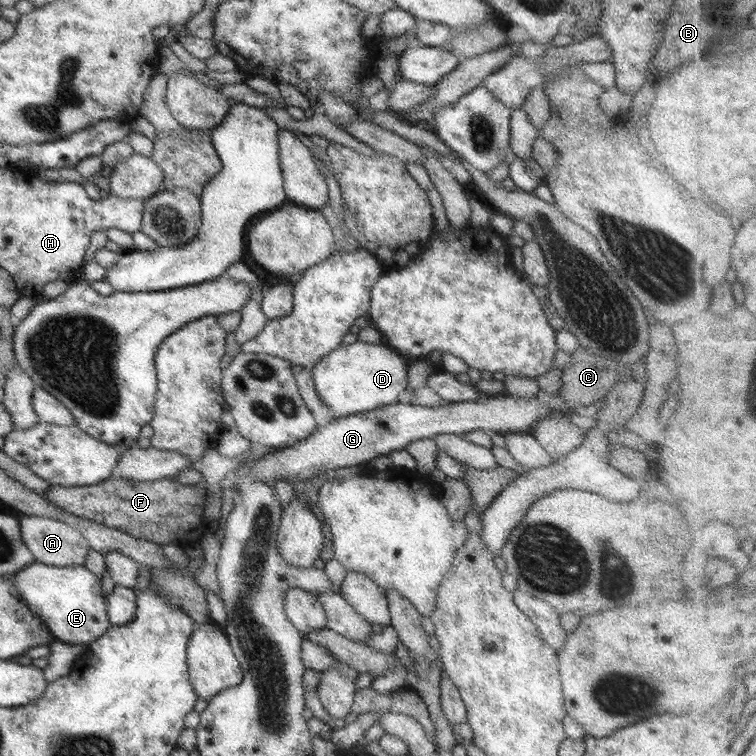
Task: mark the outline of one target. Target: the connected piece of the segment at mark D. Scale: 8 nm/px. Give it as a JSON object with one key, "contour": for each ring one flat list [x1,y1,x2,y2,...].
{"contour":[[356,342,348,346,338,346,330,355,326,355,318,365,312,368,316,390,323,403,333,412,336,419,348,415,360,414,386,405,400,402,399,396,407,390,410,363,388,345]]}

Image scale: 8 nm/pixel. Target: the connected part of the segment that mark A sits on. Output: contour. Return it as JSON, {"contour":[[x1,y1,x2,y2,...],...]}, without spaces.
{"contour":[[26,515,19,520,24,544,36,561,55,567,83,565,89,553,89,542,71,526,63,522,39,516]]}

